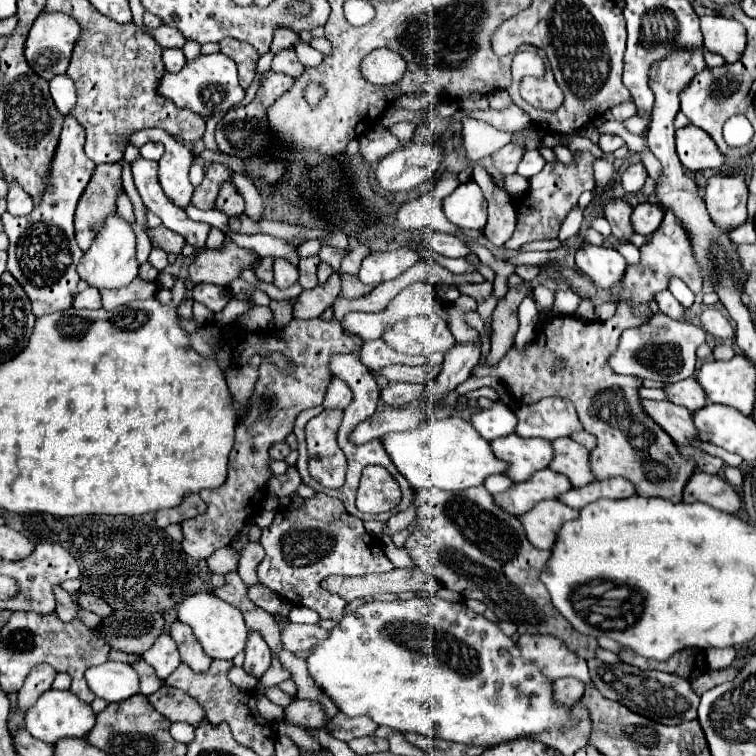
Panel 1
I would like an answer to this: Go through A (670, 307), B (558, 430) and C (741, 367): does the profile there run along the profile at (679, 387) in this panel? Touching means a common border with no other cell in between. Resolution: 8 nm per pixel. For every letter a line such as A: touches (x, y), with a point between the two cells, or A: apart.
A: apart
B: apart
C: touches (702, 388)

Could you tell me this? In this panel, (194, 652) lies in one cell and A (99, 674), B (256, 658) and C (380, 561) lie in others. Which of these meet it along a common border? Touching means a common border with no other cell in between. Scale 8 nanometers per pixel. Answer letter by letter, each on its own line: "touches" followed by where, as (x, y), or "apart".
A: apart
B: apart
C: apart

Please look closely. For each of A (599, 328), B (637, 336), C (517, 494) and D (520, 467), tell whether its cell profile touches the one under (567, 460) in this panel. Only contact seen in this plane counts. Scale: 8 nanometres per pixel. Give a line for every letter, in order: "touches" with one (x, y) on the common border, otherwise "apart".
A: touches (589, 466)
B: apart
C: touches (561, 473)
D: touches (552, 454)

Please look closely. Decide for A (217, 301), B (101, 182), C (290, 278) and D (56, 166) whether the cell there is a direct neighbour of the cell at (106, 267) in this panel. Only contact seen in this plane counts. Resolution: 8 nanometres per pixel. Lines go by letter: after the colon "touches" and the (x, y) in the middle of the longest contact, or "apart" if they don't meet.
A: apart
B: touches (98, 230)
C: apart
D: touches (78, 264)

